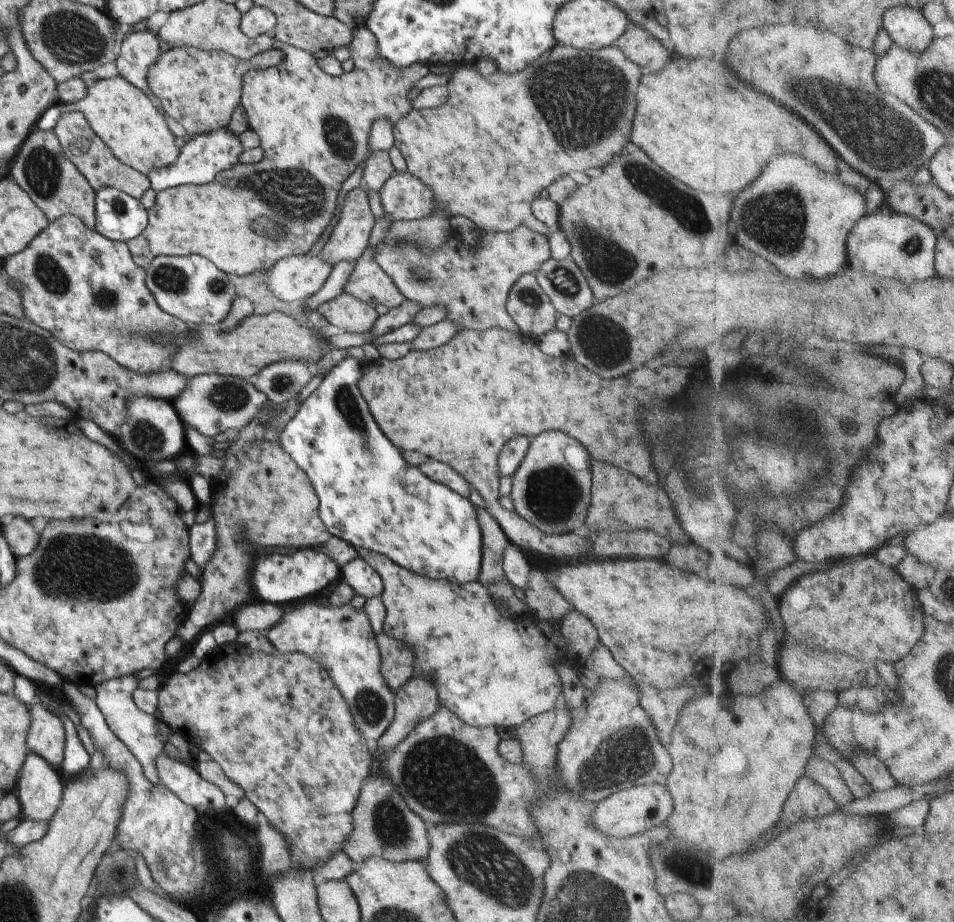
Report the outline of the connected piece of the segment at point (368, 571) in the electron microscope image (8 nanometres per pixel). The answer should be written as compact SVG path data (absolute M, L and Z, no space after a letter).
M360 556L341 568L341 577L341 581L348 583L356 595L373 598L380 596L384 590L381 576Z

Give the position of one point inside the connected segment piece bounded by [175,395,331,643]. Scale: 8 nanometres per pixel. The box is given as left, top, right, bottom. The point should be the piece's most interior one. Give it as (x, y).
(261, 499)

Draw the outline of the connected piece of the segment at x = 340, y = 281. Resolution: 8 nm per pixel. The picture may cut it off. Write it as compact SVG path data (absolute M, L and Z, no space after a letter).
M354 260L354 262L340 262L336 264L334 270L330 272L330 276L328 276L328 280L326 280L324 286L316 294L309 296L304 301L306 310L316 312L318 311L318 306L322 306L322 304L330 302L332 298L341 295L344 286L346 286L346 282L350 278L350 274L354 272L356 263L357 261Z

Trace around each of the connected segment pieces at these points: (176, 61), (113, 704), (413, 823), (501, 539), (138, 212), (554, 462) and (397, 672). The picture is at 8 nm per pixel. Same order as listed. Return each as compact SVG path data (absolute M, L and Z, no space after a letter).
M194 46L171 47L148 70L148 88L158 98L159 108L184 128L186 135L228 126L234 108L241 103L242 77L248 70L276 66L284 54L268 50L250 60L240 60L222 50L200 50Z
M126 674L126 676L118 676L118 678L102 682L96 687L95 701L110 730L140 762L146 780L150 780L152 784L160 784L160 776L158 776L158 770L156 770L156 758L163 751L165 742L162 742L162 738L160 738L158 722L156 722L154 715L142 712L132 700L132 692L138 686L139 680L137 674Z
M372 772L366 776L356 808L352 811L352 826L354 830L350 838L342 844L342 849L356 866L370 856L379 856L392 862L423 861L428 858L427 825L418 814L408 808L388 776Z
M476 507L476 514L478 514L480 530L482 530L483 542L483 558L478 584L489 592L489 585L504 579L502 554L508 539L498 521L487 510Z
M112 186L95 191L96 231L110 240L136 238L148 222L142 202Z
M542 432L530 439L526 456L512 476L510 500L523 522L534 524L544 534L582 531L591 503L591 456L571 436L563 432Z
M386 632L376 634L375 639L379 648L382 678L396 693L413 675L416 658L408 646Z

